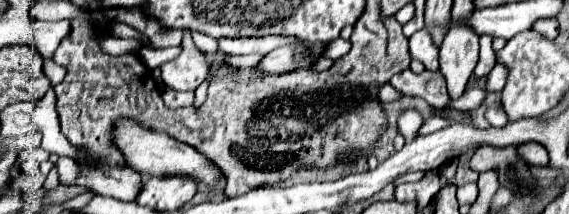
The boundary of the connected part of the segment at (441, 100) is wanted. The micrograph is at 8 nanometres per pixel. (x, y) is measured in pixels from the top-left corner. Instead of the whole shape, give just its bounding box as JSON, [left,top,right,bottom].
[390,70,450,108]

